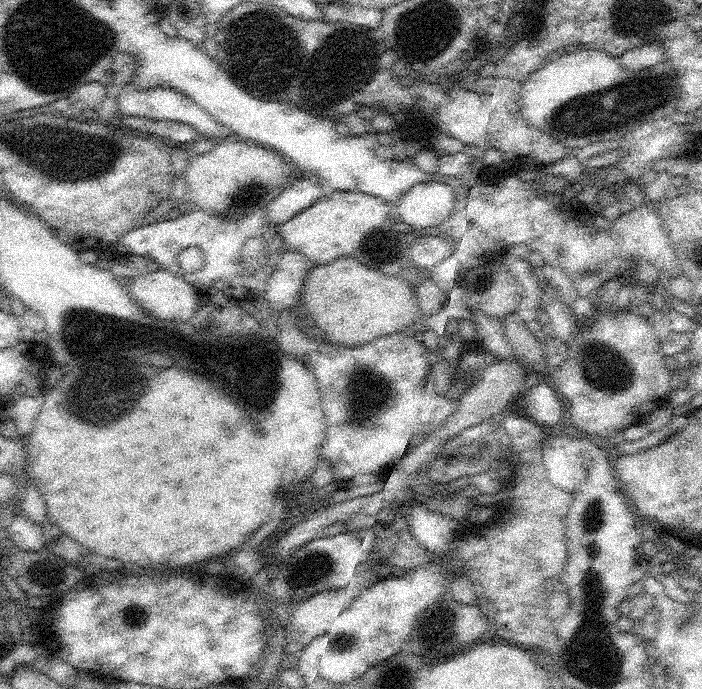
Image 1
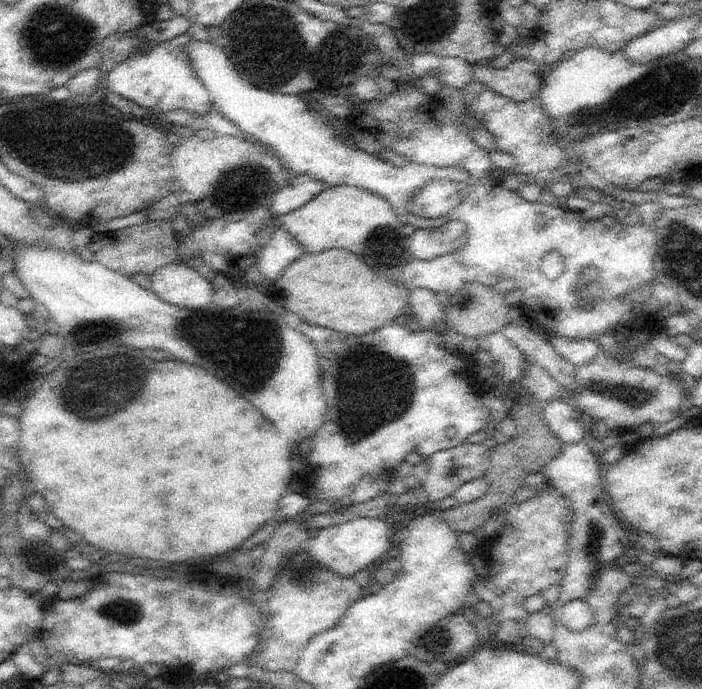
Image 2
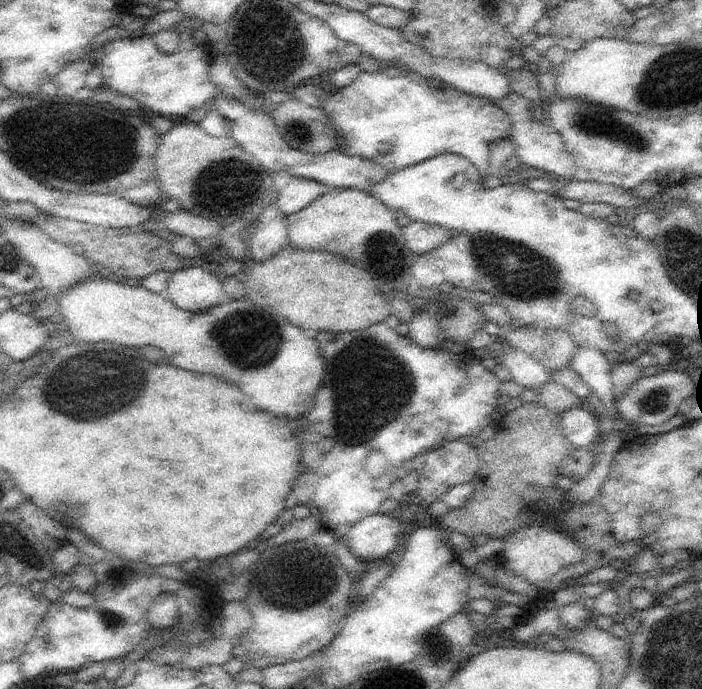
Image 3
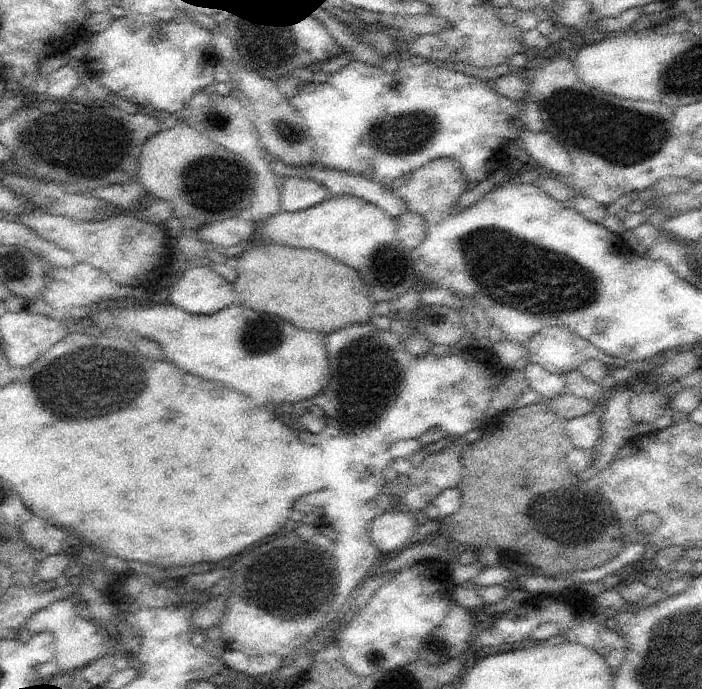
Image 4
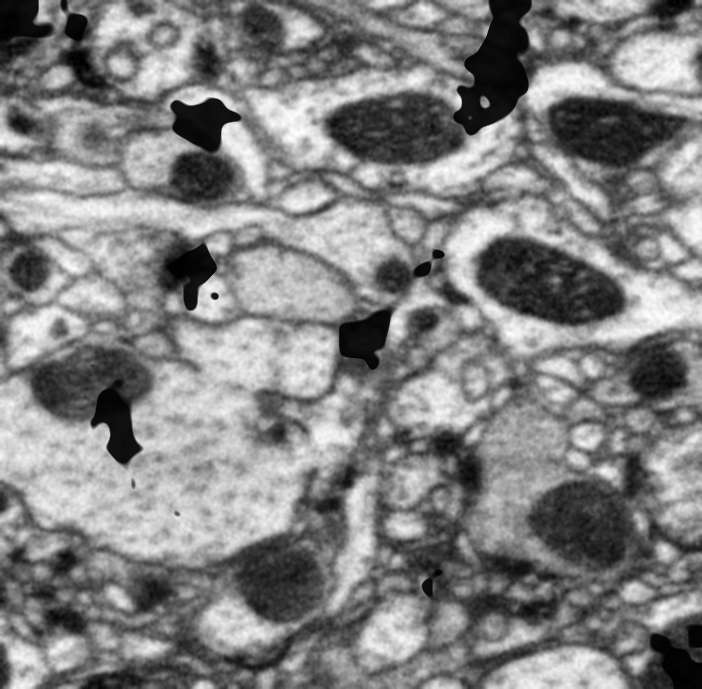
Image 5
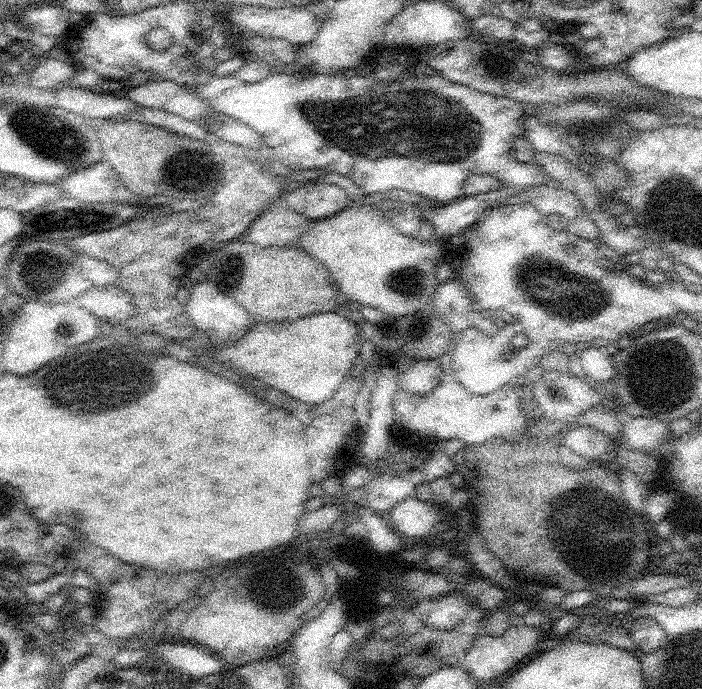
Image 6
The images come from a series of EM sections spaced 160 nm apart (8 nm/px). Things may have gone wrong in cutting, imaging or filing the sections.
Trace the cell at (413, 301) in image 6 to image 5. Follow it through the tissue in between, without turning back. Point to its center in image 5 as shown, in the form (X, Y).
(355, 235)

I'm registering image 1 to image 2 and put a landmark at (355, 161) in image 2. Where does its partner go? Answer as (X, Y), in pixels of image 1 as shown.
(352, 170)

